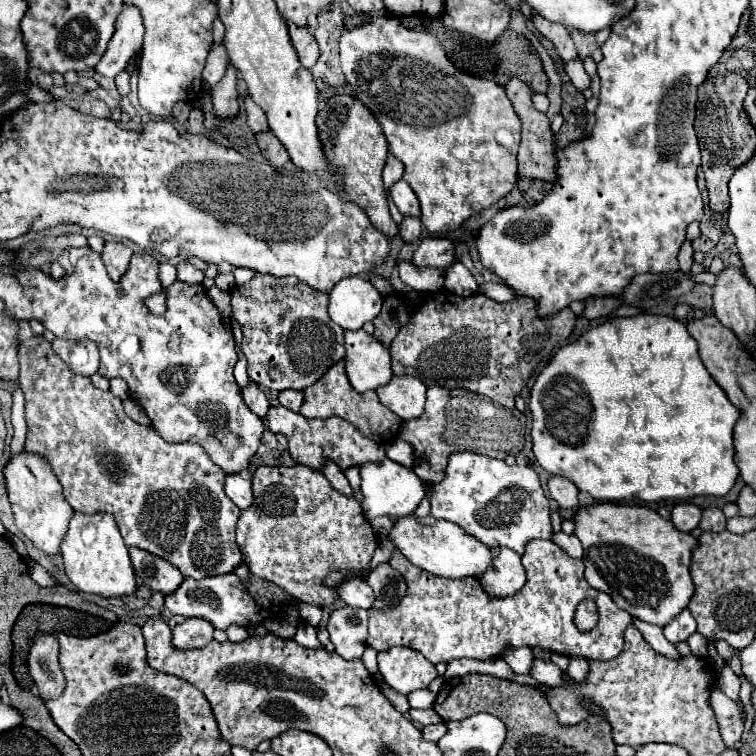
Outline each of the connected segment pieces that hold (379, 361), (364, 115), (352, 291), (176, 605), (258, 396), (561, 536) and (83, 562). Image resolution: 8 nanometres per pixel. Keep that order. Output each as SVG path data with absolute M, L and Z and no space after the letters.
M345 332L345 370L351 386L357 392L377 390L393 378L389 350L373 336L359 332Z
M333 96L327 100L325 108L321 108L321 112L317 114L317 126L327 158L345 176L343 188L347 200L363 208L375 228L379 228L387 236L395 236L399 230L391 220L389 202L381 180L381 172L389 154L389 144L383 136L377 118L367 108L363 108L363 104L353 96Z
M347 276L329 292L329 316L343 330L359 330L381 312L383 298L361 276Z
M235 574L213 576L213 578L205 578L205 580L185 578L175 592L165 594L165 606L173 614L183 614L187 618L199 616L199 618L211 620L211 624L219 630L227 630L229 624L239 624L239 626L247 628L265 618L279 616L279 612L283 612L283 608L291 606L295 600L297 598L285 594L281 588L277 588L271 582L259 580L255 576L251 576L247 580L239 580Z
M249 382L245 388L241 388L241 394L243 394L245 404L251 408L251 412L255 412L259 418L265 418L269 402L265 394L259 390L259 386L255 382Z
M555 532L555 534L551 536L551 540L553 540L561 550L565 550L569 556L573 556L573 558L581 558L581 556L583 556L583 548L581 548L579 538L577 538L575 534Z
M73 512L69 530L61 542L63 564L69 580L81 590L99 596L123 596L137 590L137 580L127 554L127 546L119 534L115 518L109 512L83 514Z

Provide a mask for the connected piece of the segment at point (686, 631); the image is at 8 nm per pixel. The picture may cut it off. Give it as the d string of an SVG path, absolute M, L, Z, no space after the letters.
M683 610L679 616L675 616L675 620L671 620L671 624L663 628L663 632L671 644L679 644L685 642L695 632L695 628L697 628L695 618L691 616L689 610Z

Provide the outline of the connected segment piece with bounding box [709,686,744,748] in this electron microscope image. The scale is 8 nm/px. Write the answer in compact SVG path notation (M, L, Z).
M717 686L711 688L709 698L711 698L711 708L719 724L722 739L725 740L727 748L733 748L744 731L744 720L741 720L739 706L737 702L727 700L727 696L723 696L723 692Z

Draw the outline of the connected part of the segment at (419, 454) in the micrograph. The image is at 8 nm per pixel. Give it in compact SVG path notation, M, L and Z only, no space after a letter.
M431 386L427 390L423 416L403 422L399 436L415 450L415 474L427 484L437 484L445 478L447 460L457 450L469 450L499 460L517 456L525 448L525 426L525 414L517 408L503 408L491 398L473 394L469 390L447 390L441 386Z

